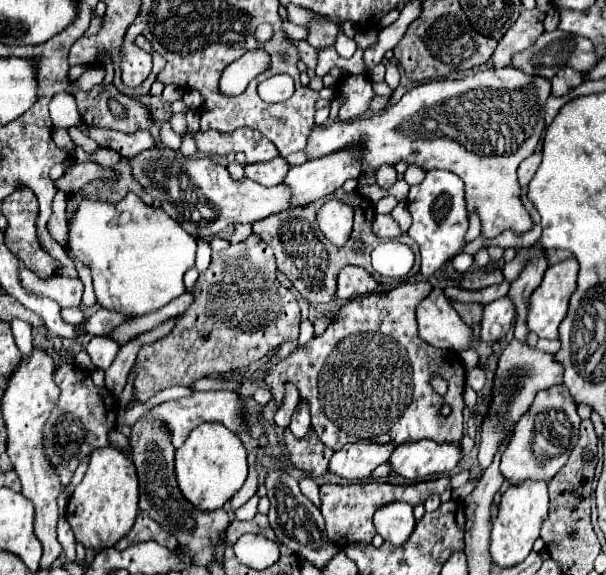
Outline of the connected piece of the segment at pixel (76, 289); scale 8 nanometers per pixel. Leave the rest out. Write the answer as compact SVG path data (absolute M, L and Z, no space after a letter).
M18 259L18 279L22 287L34 295L50 297L60 307L78 307L82 299L82 281L80 279L64 279L64 277L52 277L52 279L40 279L28 267L24 267Z

